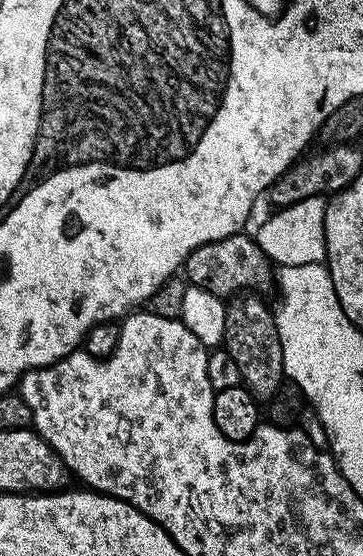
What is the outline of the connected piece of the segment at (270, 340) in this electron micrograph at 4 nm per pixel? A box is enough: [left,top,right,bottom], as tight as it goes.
[223,292,285,403]

